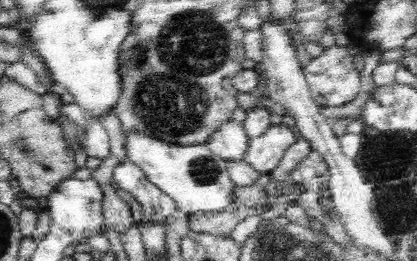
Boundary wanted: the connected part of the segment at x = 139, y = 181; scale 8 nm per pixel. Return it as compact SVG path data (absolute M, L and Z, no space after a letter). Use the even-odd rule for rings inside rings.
M123 160L113 171L113 180L120 188L127 190L143 208L144 220L153 225L166 226L170 216L177 212L176 202L145 176L141 167L129 160Z

